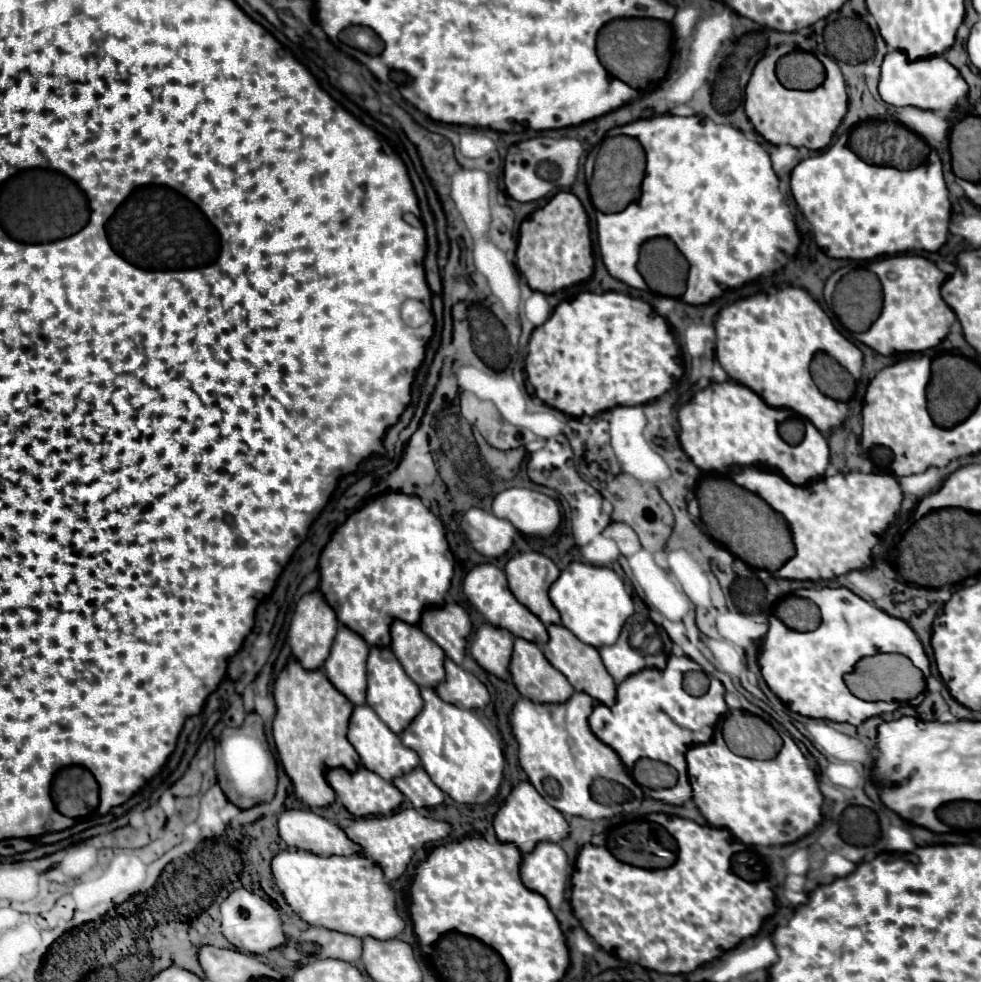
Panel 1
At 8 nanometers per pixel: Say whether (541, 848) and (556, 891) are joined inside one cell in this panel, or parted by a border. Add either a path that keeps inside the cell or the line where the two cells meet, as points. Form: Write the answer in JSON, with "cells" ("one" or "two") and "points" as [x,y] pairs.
{"cells":"one","points":[[549,871],[560,882]]}

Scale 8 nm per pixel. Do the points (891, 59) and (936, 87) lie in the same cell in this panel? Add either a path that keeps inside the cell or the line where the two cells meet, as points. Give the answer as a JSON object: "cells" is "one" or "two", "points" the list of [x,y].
{"cells":"one","points":[[935,88]]}

